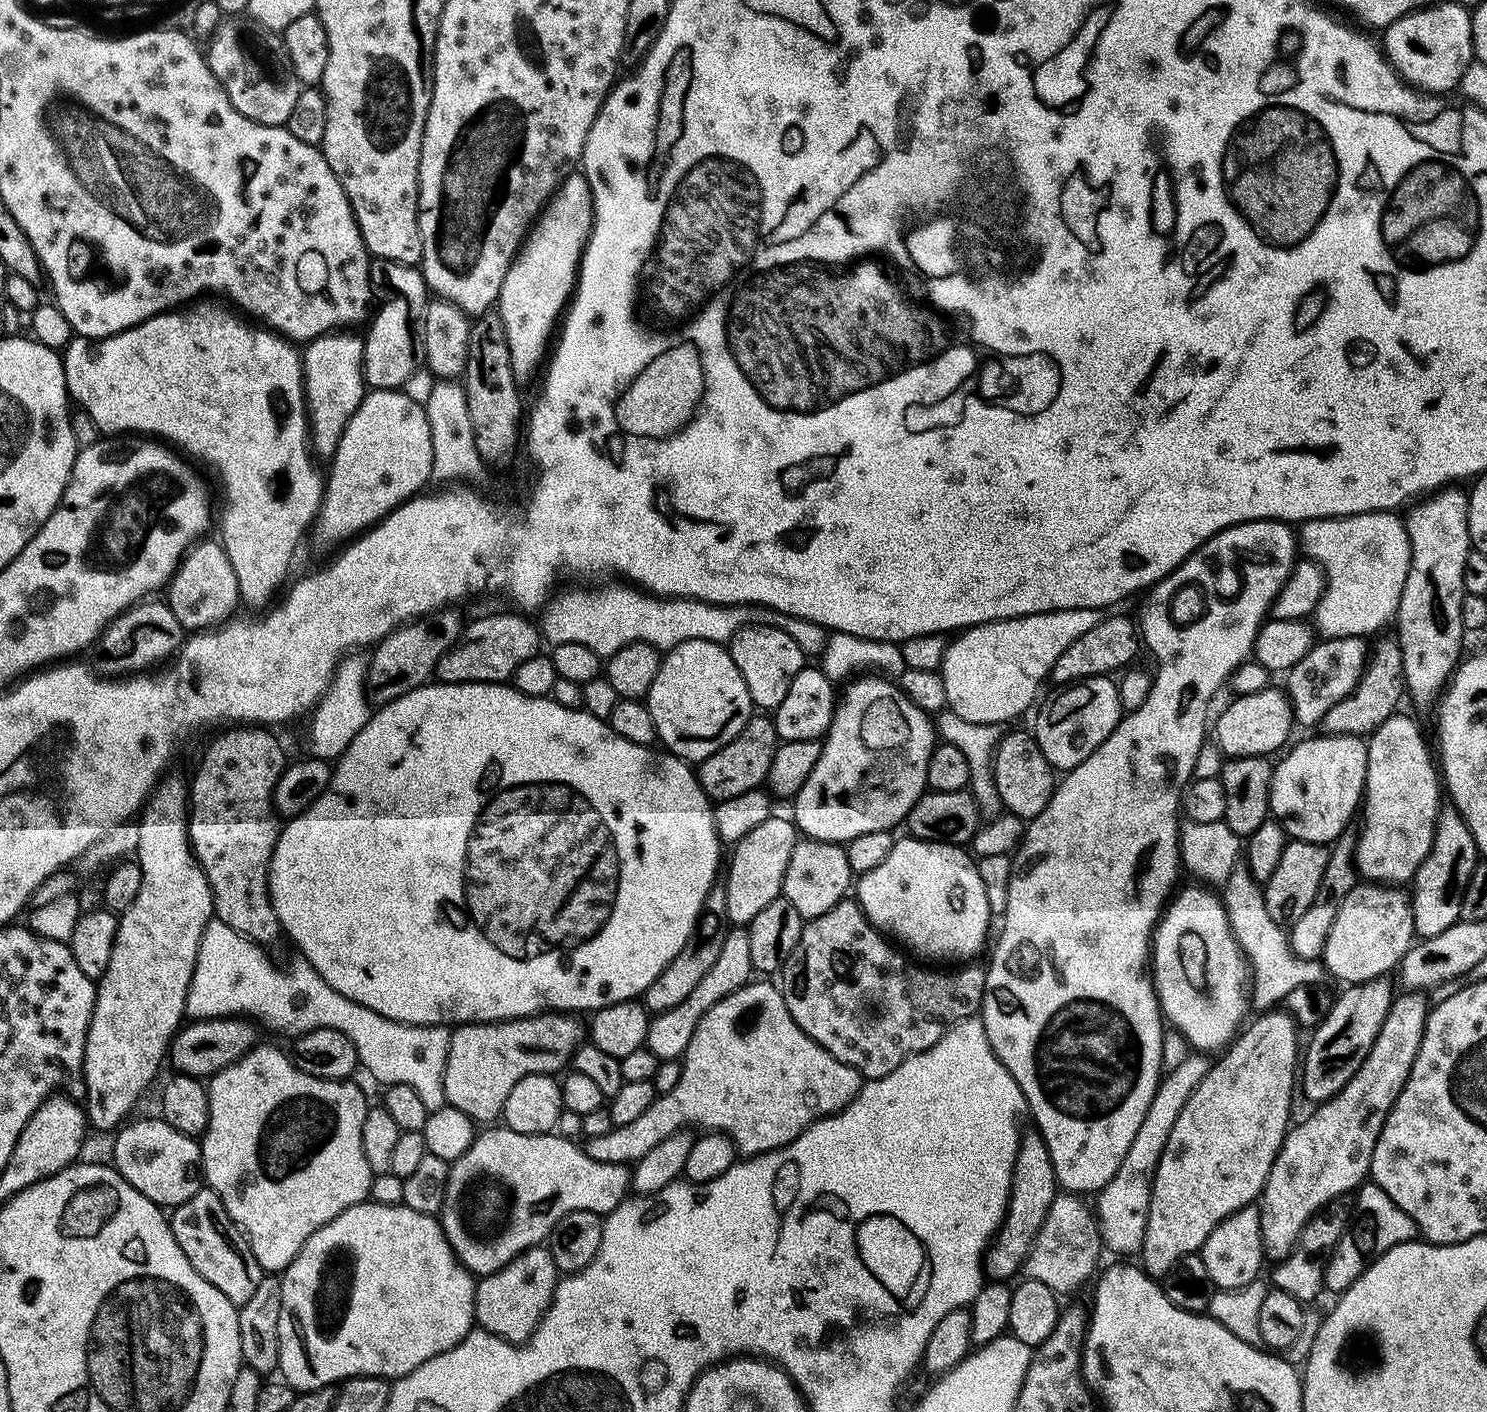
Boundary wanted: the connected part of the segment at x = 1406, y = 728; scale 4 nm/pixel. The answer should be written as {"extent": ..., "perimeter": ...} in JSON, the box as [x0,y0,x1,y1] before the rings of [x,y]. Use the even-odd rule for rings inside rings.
{"extent":[1354,714,1442,886],"perimeter":[[[1393,714],[1382,722],[1367,737],[1368,773],[1364,779],[1362,797],[1362,816],[1364,825],[1356,836],[1354,853],[1355,870],[1365,881],[1385,886],[1400,886],[1411,881],[1422,862],[1430,854],[1432,843],[1436,837],[1436,819],[1440,817],[1442,801],[1442,780],[1438,775],[1434,756],[1428,753],[1428,744],[1424,741],[1424,732],[1408,716]]]}

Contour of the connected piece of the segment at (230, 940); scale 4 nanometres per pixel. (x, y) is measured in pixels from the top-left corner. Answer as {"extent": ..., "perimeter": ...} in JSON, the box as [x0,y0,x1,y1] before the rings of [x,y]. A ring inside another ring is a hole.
{"extent":[185,919,449,1110],"perimeter":[[[211,919],[204,928],[200,939],[200,948],[196,951],[196,965],[192,981],[188,987],[185,1013],[192,1020],[206,1020],[214,1016],[239,1016],[251,1018],[257,1025],[265,1024],[276,1032],[285,1032],[288,1038],[295,1038],[315,1028],[333,1028],[342,1030],[350,1042],[354,1042],[354,1050],[358,1054],[360,1064],[374,1074],[381,1085],[405,1084],[418,1090],[418,1098],[429,1110],[445,1107],[444,1098],[444,1058],[448,1054],[449,1029],[431,1024],[403,1024],[397,1020],[388,1020],[382,1014],[338,994],[303,958],[296,961],[288,969],[272,964],[261,945],[247,940],[238,930],[226,926],[226,922]]]}

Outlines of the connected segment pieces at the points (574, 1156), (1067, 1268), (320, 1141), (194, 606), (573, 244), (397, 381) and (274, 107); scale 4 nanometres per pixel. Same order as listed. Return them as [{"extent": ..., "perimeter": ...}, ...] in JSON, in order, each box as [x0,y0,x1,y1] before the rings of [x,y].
[{"extent":[438,1126,630,1277],"perimeter":[[[507,1126],[481,1131],[462,1158],[451,1161],[444,1201],[438,1213],[446,1242],[462,1267],[473,1277],[489,1276],[506,1266],[527,1248],[543,1245],[552,1228],[574,1210],[613,1212],[630,1192],[630,1172],[625,1165],[594,1162],[579,1143],[569,1137],[545,1134],[518,1134]]]},{"extent":[1026,1194,1102,1294],"perimeter":[[[1072,1194],[1057,1195],[1026,1261],[1027,1275],[1033,1280],[1044,1282],[1057,1294],[1072,1292],[1082,1287],[1088,1279],[1091,1281],[1102,1253],[1097,1217],[1093,1209],[1089,1205],[1087,1208],[1080,1200],[1083,1199]]]},{"extent":[199,1046,373,1274],"perimeter":[[[257,1046],[247,1052],[241,1060],[236,1060],[229,1068],[217,1072],[207,1081],[208,1101],[210,1102],[210,1118],[208,1128],[199,1141],[202,1176],[207,1187],[222,1198],[222,1206],[226,1206],[226,1214],[239,1226],[241,1232],[248,1237],[250,1250],[254,1250],[254,1258],[258,1258],[261,1269],[268,1274],[283,1273],[290,1267],[292,1260],[302,1250],[302,1246],[322,1226],[326,1226],[338,1214],[342,1214],[350,1206],[365,1203],[372,1190],[373,1170],[366,1162],[366,1154],[362,1154],[362,1122],[368,1113],[370,1102],[362,1096],[357,1086],[347,1080],[323,1080],[314,1078],[292,1064],[287,1055],[284,1056],[276,1048]]]},{"extent":[166,539,240,634],"perimeter":[[[208,539],[197,541],[185,552],[172,579],[166,585],[168,608],[174,614],[174,618],[178,618],[181,629],[192,634],[224,623],[237,611],[236,606],[240,604],[240,587],[233,564],[229,562],[223,545],[215,539]]]},{"extent":[498,174,592,377],"perimeter":[[[569,174],[544,205],[544,211],[525,236],[502,282],[498,315],[508,343],[508,363],[513,377],[530,375],[539,366],[540,359],[541,364],[545,359],[554,329],[573,295],[578,265],[591,232],[592,191],[588,179],[583,174]]]},{"extent":[364,259,426,390],"perimeter":[[[373,259],[367,265],[372,296],[376,299],[376,317],[364,336],[364,383],[372,390],[400,390],[418,368],[418,340],[414,335],[412,304],[423,305],[426,285],[415,267],[393,260]]]},{"extent":[206,14,302,125],"perimeter":[[[244,14],[233,20],[221,19],[220,25],[207,37],[206,59],[218,82],[228,91],[230,102],[242,115],[259,124],[287,125],[302,85],[277,33]]]}]

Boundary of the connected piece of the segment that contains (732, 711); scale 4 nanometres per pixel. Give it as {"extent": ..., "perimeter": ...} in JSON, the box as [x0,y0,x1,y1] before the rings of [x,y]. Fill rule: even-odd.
{"extent":[646,640,754,762],"perimeter":[[[705,640],[682,642],[661,659],[658,678],[654,678],[654,686],[650,686],[646,703],[654,718],[659,743],[685,762],[699,762],[726,746],[735,736],[740,735],[740,731],[754,715],[754,705],[746,690],[746,682],[738,666],[734,666],[731,651],[723,644]]]}

